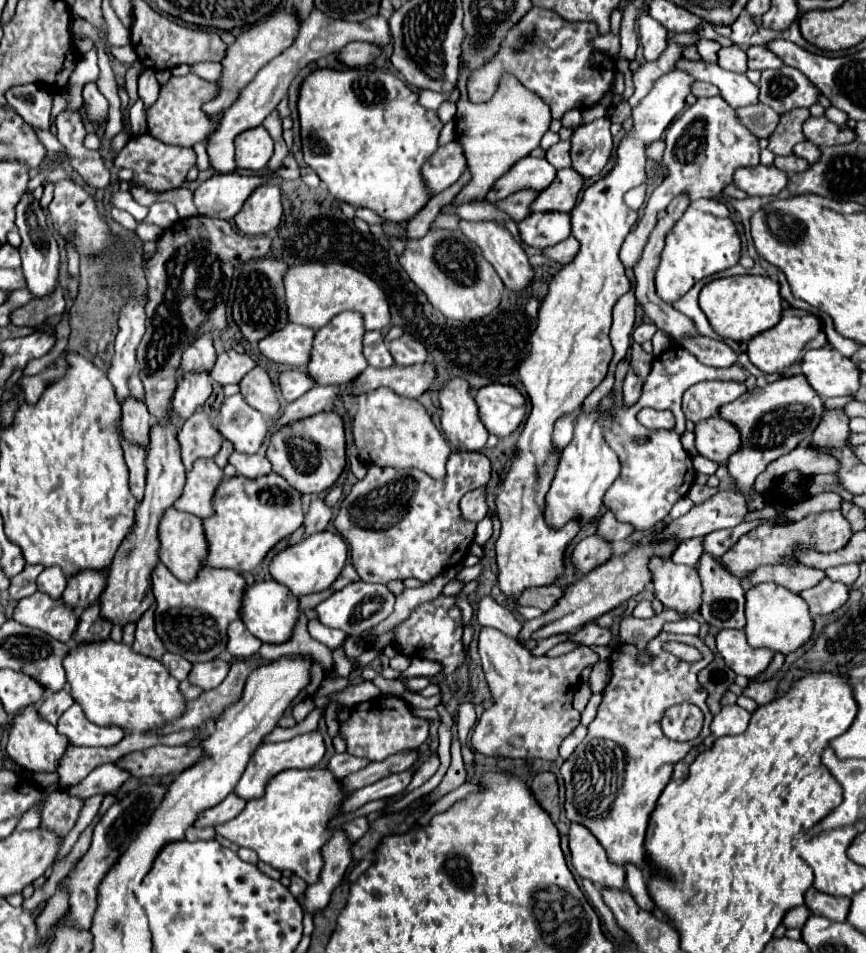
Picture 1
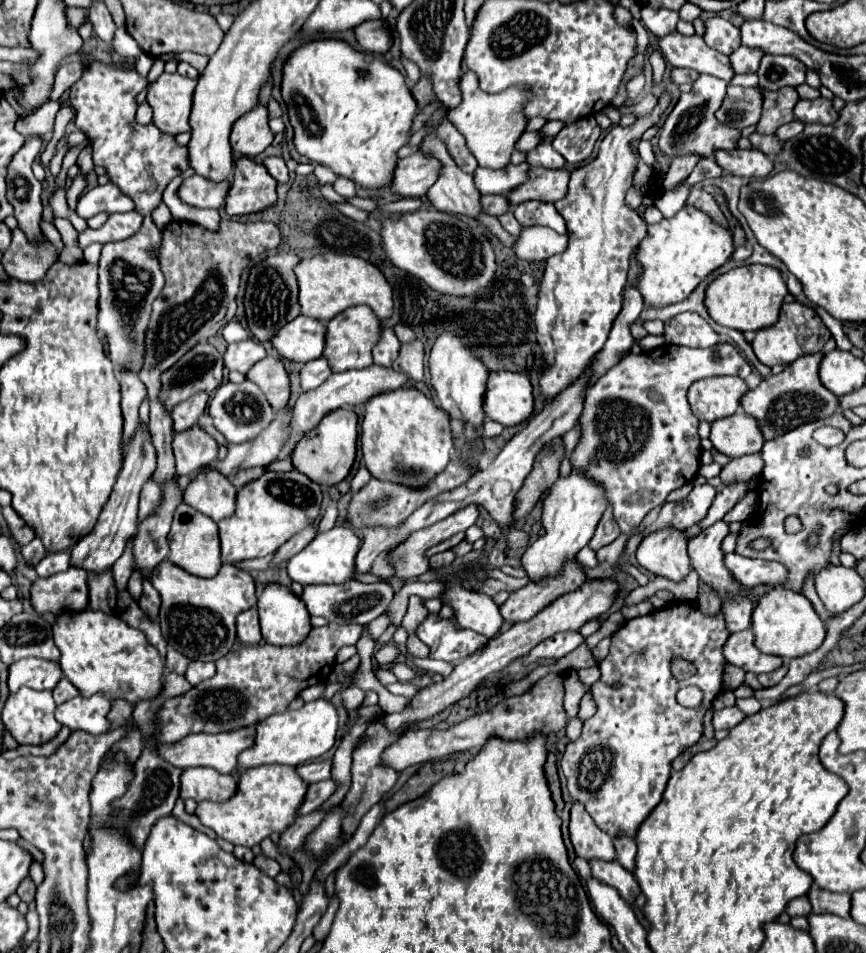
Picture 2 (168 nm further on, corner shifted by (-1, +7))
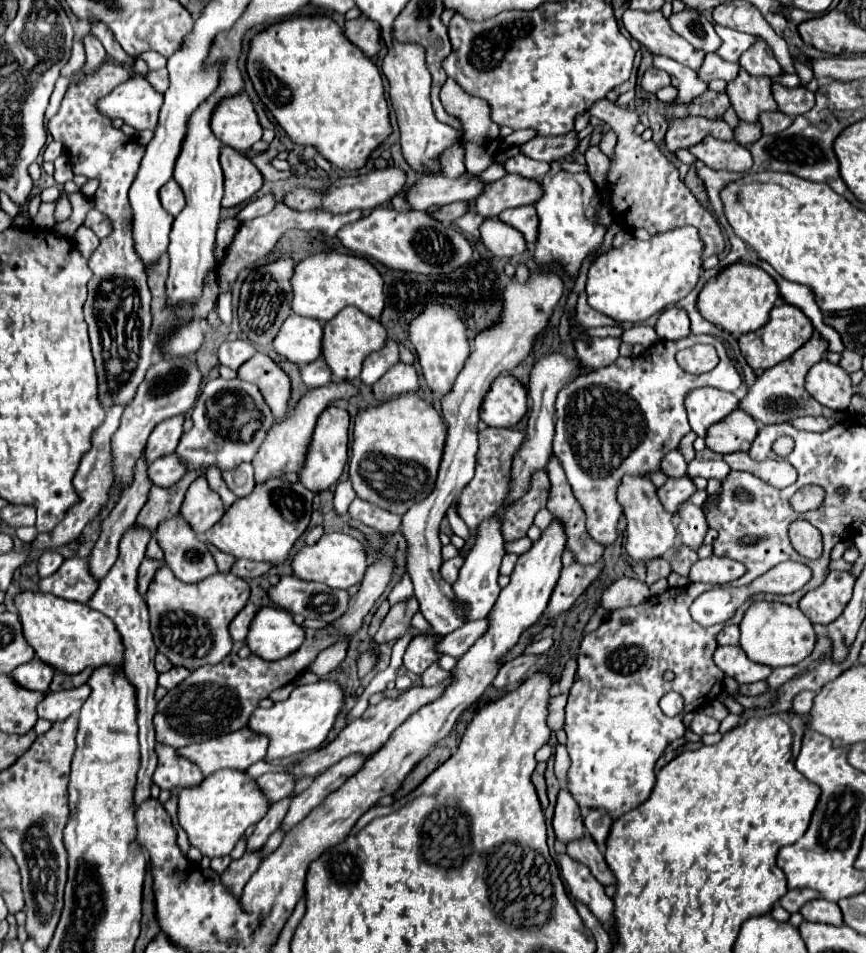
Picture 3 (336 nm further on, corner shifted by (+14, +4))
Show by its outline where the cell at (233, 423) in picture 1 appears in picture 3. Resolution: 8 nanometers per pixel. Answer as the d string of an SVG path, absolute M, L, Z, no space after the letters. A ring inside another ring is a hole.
M221 377L205 383L193 413L193 429L185 433L177 445L177 455L189 463L189 471L209 465L219 465L221 471L233 469L245 461L251 461L257 453L257 447L263 443L269 427L275 423L267 403L263 401L259 389L247 381L231 379L225 381Z

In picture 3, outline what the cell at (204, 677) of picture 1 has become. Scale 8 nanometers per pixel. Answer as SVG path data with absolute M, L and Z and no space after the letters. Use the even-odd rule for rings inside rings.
M173 667L173 669L169 669L167 673L161 673L161 675L159 675L159 685L165 687L165 689L173 689L173 687L177 687L181 681L185 681L189 675L191 675L189 669L185 669L185 667Z

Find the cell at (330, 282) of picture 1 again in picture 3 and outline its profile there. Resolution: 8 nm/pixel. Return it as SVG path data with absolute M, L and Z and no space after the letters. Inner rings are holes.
M343 253L311 255L295 265L291 285L293 285L293 303L291 303L293 313L295 315L309 313L309 317L317 321L333 319L347 305L353 305L361 309L365 315L377 319L385 303L383 279L379 271L367 259L355 255L343 255Z

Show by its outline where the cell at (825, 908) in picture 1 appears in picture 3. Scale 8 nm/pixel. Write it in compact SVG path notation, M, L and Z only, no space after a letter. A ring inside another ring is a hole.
M813 899L805 903L799 911L807 921L827 923L827 925L841 925L841 909L837 903L829 903L825 899Z

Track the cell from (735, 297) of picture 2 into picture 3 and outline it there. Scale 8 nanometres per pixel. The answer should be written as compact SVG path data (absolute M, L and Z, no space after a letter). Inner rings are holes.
M733 263L705 283L705 287L699 293L697 307L699 307L699 313L709 323L725 329L733 337L739 337L743 333L757 331L769 321L769 311L777 295L779 295L777 283L763 269L751 263Z

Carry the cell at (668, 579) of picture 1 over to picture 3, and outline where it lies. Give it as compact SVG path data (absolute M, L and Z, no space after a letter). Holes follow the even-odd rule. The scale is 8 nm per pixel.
M625 477L619 489L619 501L623 505L623 513L627 517L627 543L625 551L633 561L651 561L657 557L663 557L675 543L677 527L673 517L661 507L657 499L655 485L645 477Z

